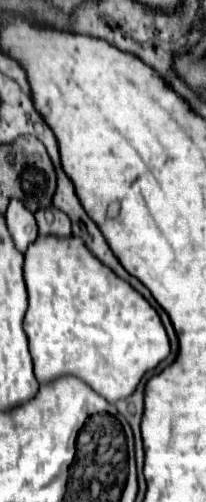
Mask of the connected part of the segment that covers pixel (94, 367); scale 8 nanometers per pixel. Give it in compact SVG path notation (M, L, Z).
M38 237L24 255L24 279L30 301L24 317L24 331L30 343L34 375L40 385L72 375L88 383L88 387L108 399L108 403L116 403L132 395L142 375L168 357L170 343L156 309L124 283L124 279L96 261L78 237Z

